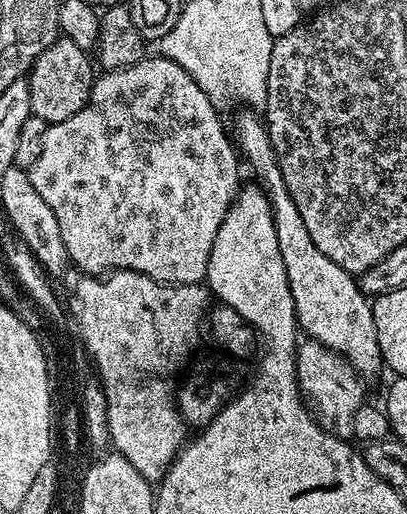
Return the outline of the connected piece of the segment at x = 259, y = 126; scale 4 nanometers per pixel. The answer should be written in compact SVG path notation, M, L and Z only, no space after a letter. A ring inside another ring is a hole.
M253 112L245 120L241 120L237 124L237 138L235 140L238 145L242 144L240 149L240 157L247 165L253 169L256 185L260 186L269 198L271 204L271 212L275 220L276 235L279 236L279 252L283 252L283 268L287 268L287 284L291 288L291 296L295 300L295 312L297 313L297 324L302 331L305 330L310 339L319 344L323 344L327 348L331 348L337 354L341 354L349 363L357 369L357 373L362 376L368 374L377 374L383 370L381 360L381 349L379 348L379 340L375 332L375 316L373 315L373 303L361 290L358 279L354 275L348 274L343 268L339 268L339 264L335 264L335 260L323 256L323 252L319 252L319 248L315 248L315 240L311 240L311 235L307 232L307 228L303 225L303 216L299 216L299 208L295 208L295 200L291 200L291 192L287 192L287 184L283 184L283 172L277 163L275 156L275 148L269 139L269 132L265 129L265 123L260 117L257 118Z

